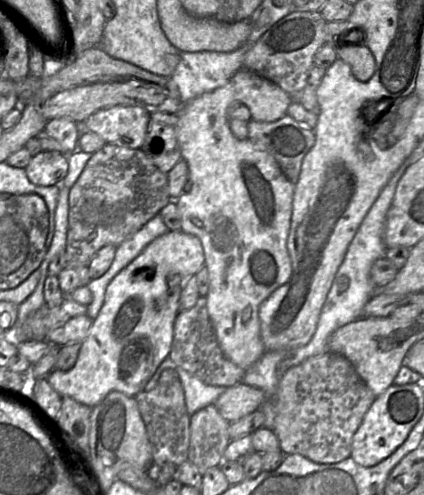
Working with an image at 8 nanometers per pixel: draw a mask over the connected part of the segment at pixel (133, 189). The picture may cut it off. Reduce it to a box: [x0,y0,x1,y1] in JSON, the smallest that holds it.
[66,144,170,266]

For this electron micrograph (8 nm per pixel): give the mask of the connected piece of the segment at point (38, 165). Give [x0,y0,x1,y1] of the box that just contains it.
[25,151,68,186]

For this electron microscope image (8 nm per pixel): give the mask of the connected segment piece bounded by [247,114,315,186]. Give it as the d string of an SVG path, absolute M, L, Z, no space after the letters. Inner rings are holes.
M291 116L274 122L248 121L248 139L271 154L290 183L295 186L304 156L315 143L313 129Z

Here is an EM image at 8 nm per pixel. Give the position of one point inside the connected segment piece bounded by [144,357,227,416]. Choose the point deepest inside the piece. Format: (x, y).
(198, 394)

